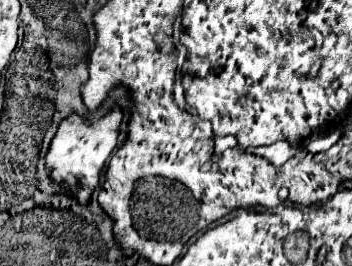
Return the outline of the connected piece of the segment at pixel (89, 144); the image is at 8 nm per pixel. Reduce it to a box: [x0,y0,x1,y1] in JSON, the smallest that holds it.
[46,108,122,206]

